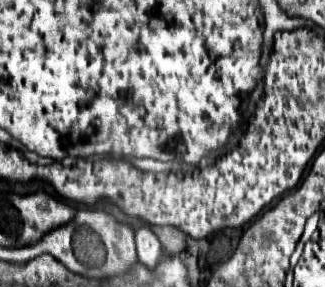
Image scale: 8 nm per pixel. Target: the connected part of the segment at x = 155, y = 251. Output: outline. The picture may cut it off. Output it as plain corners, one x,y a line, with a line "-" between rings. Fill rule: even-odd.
141,224
137,230
135,230
135,244
137,244
137,256
139,260
153,268
161,256
161,244
157,240
157,236
153,234
153,230
147,226
147,224

